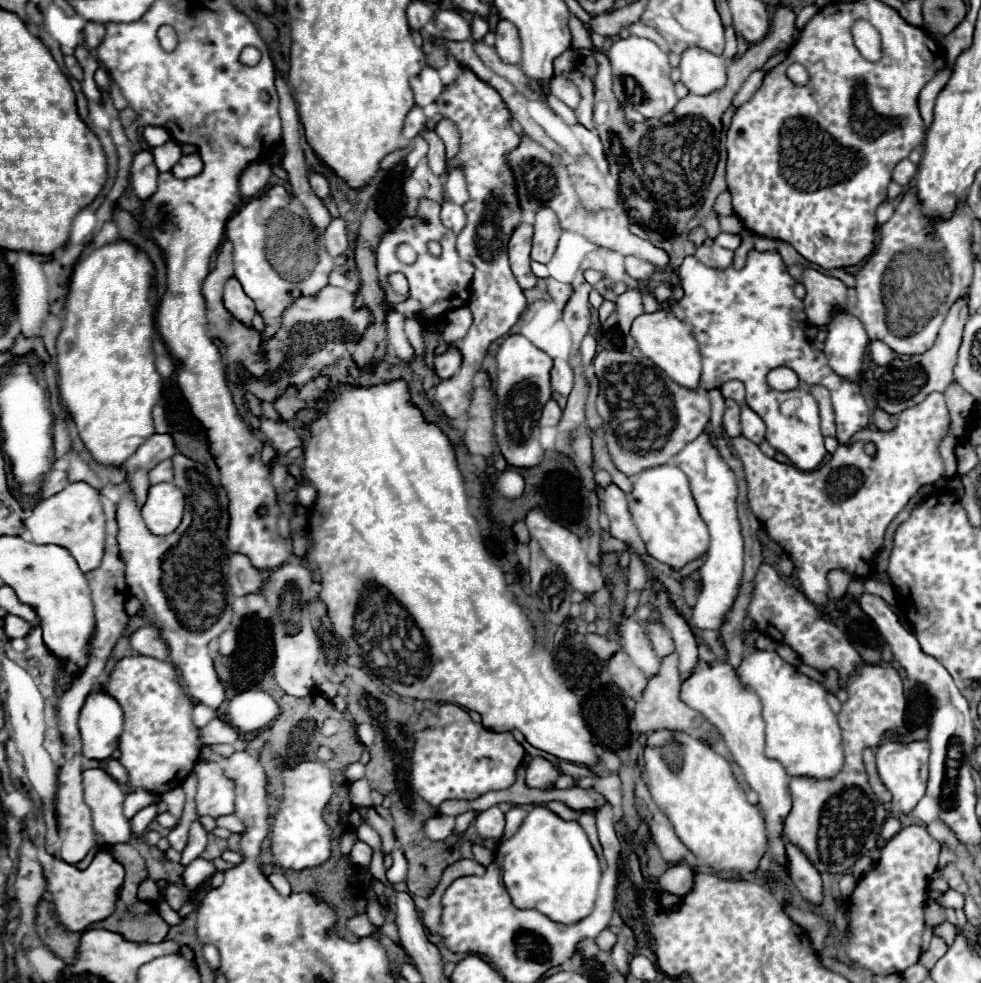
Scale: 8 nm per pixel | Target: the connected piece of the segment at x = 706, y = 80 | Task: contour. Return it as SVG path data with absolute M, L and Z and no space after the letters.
M688 47L678 65L682 83L694 95L708 95L726 83L726 63L722 57L700 47Z

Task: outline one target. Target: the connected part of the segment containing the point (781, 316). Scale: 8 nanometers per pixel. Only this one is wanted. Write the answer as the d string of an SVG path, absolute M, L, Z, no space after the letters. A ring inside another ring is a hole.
M752 249L748 253L748 261L744 265L744 269L734 269L728 267L724 271L720 269L710 269L706 265L702 265L696 257L686 257L680 271L680 285L684 287L684 297L682 301L676 301L670 305L670 311L682 319L688 321L688 325L692 325L692 333L698 341L700 347L700 355L702 355L702 379L700 379L700 387L702 389L714 389L720 387L722 383L730 381L730 379L738 379L746 385L746 403L764 419L766 423L766 441L782 451L798 469L802 471L812 471L816 469L824 455L827 454L826 447L824 447L824 437L820 435L820 425L818 425L818 417L810 423L804 423L800 417L786 417L780 413L780 405L788 399L800 399L804 393L808 393L808 387L814 383L820 383L824 387L828 387L830 395L832 395L832 405L834 405L834 413L836 413L836 429L838 429L838 441L840 443L848 443L850 437L864 429L868 425L868 405L862 397L862 391L858 387L856 381L844 379L840 375L834 373L834 377L812 377L812 363L816 359L816 353L810 345L810 341L804 335L806 329L806 315L804 315L804 305L800 299L796 299L794 295L794 287L796 281L794 277L788 273L788 267L784 265L782 257L778 251L756 251ZM786 365L790 369L796 371L800 385L794 391L772 391L766 385L766 375L770 369Z

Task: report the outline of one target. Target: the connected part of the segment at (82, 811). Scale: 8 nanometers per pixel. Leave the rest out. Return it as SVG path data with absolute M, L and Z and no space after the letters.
M64 763L64 767L60 767L60 777L64 779L58 779L58 797L56 797L56 815L60 819L60 837L62 837L62 849L60 849L60 857L70 863L70 865L76 865L80 859L86 857L86 853L96 845L96 833L92 829L92 819L90 819L90 811L84 803L84 797L82 797L82 789L80 789L80 773L82 773L82 763Z

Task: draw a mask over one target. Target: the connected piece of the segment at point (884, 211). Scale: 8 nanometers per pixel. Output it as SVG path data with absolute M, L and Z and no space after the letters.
M886 199L880 207L878 207L878 211L876 211L876 217L878 217L878 227L882 227L890 217L892 217L892 213L894 213L894 203L890 201L890 199Z

